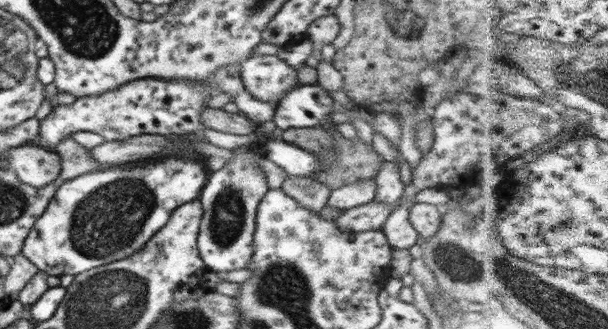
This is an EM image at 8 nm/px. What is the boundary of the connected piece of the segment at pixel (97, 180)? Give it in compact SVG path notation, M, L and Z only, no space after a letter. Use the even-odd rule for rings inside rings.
M184 153L134 163L132 169L110 167L73 177L56 189L46 206L46 211L35 221L34 227L26 235L22 254L48 276L77 276L101 265L130 257L132 253L142 249L154 237L154 233L158 233L168 223L174 209L198 199L206 183L202 163L204 162L192 153Z

